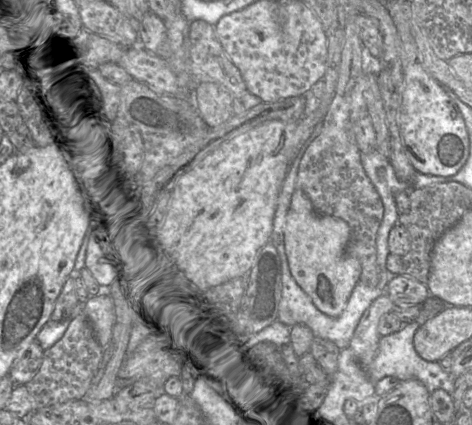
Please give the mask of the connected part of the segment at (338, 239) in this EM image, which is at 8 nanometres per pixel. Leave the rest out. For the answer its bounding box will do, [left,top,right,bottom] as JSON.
[285,190,361,317]

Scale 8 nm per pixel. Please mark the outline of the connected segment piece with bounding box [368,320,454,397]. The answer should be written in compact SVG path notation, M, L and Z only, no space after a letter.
M415 320L411 323L403 324L398 331L381 337L377 354L368 371L368 375L374 383L386 376L396 377L399 381L416 379L419 380L430 393L437 389L443 389L452 397L454 391L454 376L445 370L439 362L427 361L421 358L414 348L413 337L419 326Z

